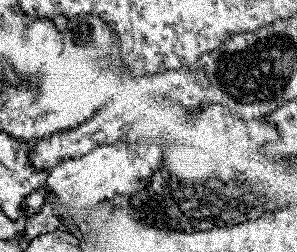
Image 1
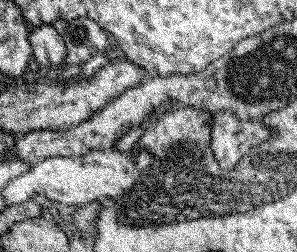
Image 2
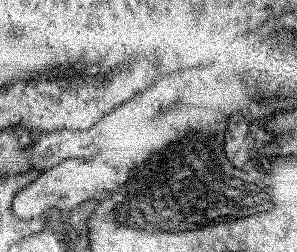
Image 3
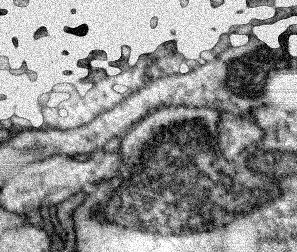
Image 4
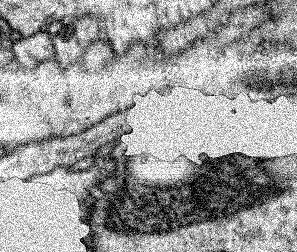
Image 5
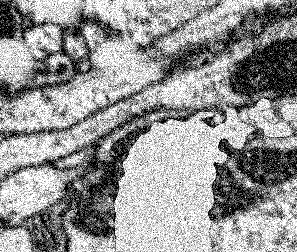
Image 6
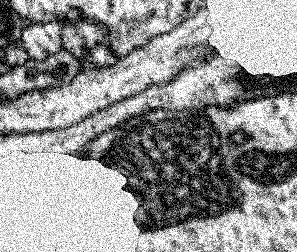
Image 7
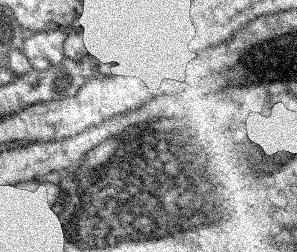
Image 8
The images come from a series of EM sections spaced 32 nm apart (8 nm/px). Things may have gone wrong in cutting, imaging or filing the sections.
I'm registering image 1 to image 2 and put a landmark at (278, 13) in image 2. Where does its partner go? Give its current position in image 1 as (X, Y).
(274, 11)

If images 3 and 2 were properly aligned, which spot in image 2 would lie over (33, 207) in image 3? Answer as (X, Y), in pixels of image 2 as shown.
(20, 196)

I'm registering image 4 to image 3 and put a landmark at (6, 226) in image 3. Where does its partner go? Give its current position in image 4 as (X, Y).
(0, 217)

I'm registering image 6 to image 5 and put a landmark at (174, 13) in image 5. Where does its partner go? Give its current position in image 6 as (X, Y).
(175, 19)

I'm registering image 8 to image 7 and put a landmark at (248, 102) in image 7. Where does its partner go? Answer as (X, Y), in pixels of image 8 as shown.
(243, 92)

